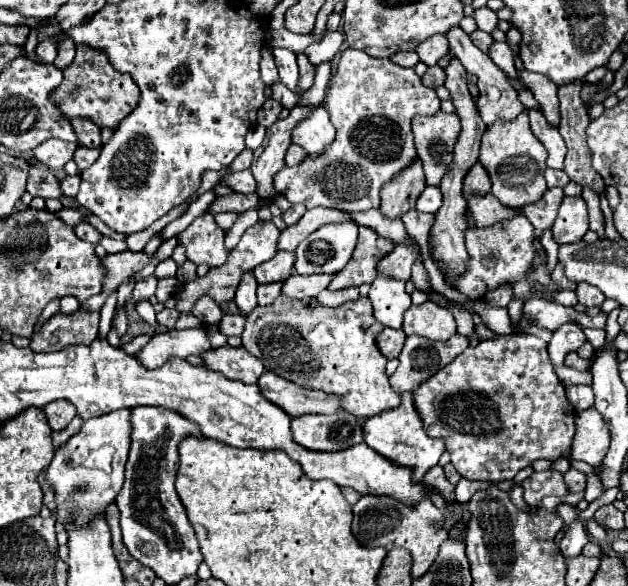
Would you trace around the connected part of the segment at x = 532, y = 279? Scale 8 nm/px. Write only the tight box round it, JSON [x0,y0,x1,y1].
[453,214,559,300]

